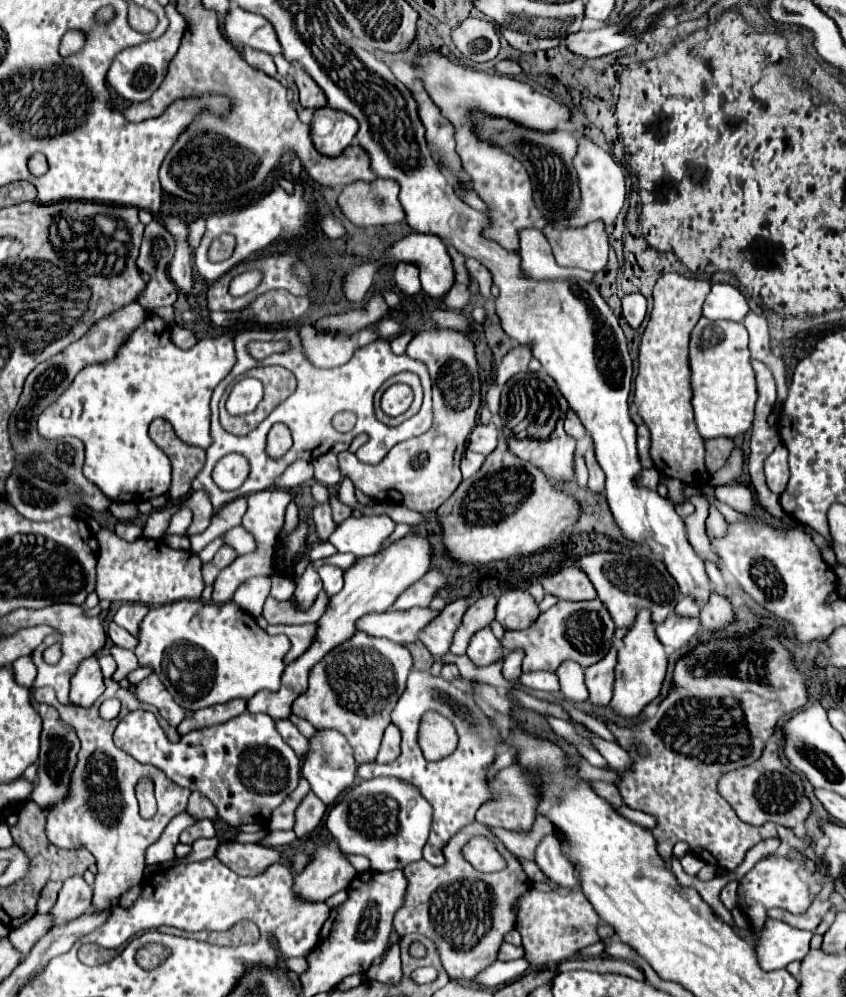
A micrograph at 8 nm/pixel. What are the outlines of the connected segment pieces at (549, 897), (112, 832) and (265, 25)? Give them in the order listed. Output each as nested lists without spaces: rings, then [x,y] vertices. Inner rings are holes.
[[[531,886],[521,898],[515,902],[515,928],[523,936],[523,948],[527,952],[527,960],[531,964],[547,964],[561,962],[573,952],[587,948],[599,940],[597,926],[601,922],[599,914],[593,910],[591,902],[585,898],[581,890],[571,892],[541,892]]]
[[[111,678],[105,680],[107,690],[95,700],[91,708],[75,708],[75,706],[63,706],[55,698],[53,688],[39,688],[35,690],[35,700],[39,704],[49,704],[57,708],[61,720],[65,720],[79,736],[81,750],[79,750],[79,762],[73,770],[71,780],[71,794],[63,804],[57,804],[55,808],[47,810],[47,838],[55,844],[66,849],[87,848],[95,860],[99,874],[95,876],[93,884],[93,906],[95,910],[105,910],[109,906],[119,904],[119,896],[129,890],[131,886],[139,884],[143,878],[143,854],[145,848],[151,846],[159,836],[163,834],[165,826],[171,822],[173,816],[185,810],[189,790],[177,786],[171,782],[161,770],[149,764],[137,762],[127,752],[119,750],[113,744],[113,732],[117,722],[123,718],[123,714],[129,714],[133,710],[139,710],[141,704],[137,702],[135,694],[131,690],[121,688]],[[107,698],[119,698],[121,700],[121,712],[115,720],[103,720],[99,716],[99,706]],[[141,776],[149,776],[155,782],[155,798],[157,798],[157,814],[151,820],[145,820],[139,816],[139,806],[135,798],[135,784]]]
[[[231,6],[229,10],[225,18],[225,34],[233,44],[239,42],[241,46],[249,46],[271,56],[281,54],[281,44],[277,42],[273,26],[259,14],[245,12],[239,6]]]

